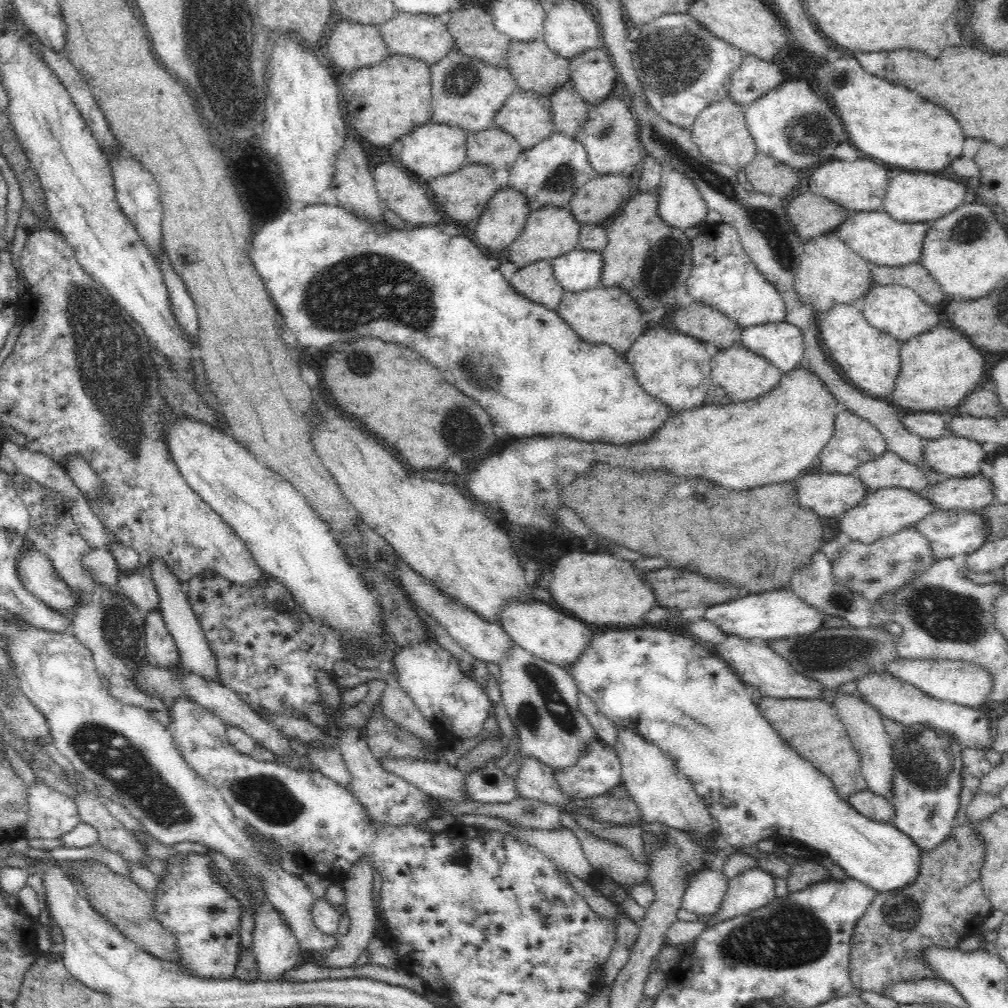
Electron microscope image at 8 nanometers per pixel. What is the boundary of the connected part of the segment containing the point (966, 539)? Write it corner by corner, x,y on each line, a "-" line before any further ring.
936,509
919,520
914,527
928,539
931,551
936,559
952,557
956,554
972,554
989,538
989,525
985,524
981,511

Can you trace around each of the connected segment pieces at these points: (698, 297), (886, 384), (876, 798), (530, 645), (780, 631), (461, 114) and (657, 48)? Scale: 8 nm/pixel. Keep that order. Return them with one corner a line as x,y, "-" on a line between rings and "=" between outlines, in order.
724,222
705,225
704,231
691,239
691,247
691,273
685,282
691,303
708,305
724,313
742,329
785,321
787,309
782,296
752,262
733,226
=
836,304
817,316
821,345
845,378
868,396
890,396
896,377
900,374
899,350
902,342
873,328
862,315
859,304
=
861,791
848,796
847,802
862,816
878,822
893,822
895,809
890,800
872,792
=
506,600
500,612
500,625
518,646
534,656
557,664
568,671
592,638
592,627
564,611
550,607
542,600
=
788,589
740,596
716,606
708,607
702,619
709,620
722,630
724,636
733,634
740,638
760,639
767,644
770,640
780,640
788,636
804,636
816,632
826,626
826,616
806,600
796,596
796,592
=
454,48
442,60
430,66
432,114
430,121
436,124
454,124
467,132
480,132
492,127
494,115
504,106
508,96
519,90
507,66
493,66
483,60
466,56
=
689,12
662,15
639,28
640,40
636,39
638,47
631,52
631,59
650,108
670,124
690,129
696,117
708,104
728,96
731,76
740,68
744,52
702,28

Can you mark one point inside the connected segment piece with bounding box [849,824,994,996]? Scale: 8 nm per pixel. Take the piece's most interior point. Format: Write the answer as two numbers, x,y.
946,903

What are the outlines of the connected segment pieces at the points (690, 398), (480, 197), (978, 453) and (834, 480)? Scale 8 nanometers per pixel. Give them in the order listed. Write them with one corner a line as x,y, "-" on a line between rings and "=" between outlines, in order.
661,326
658,330
648,328
644,334
641,334
627,350
626,360
628,365
632,367
636,380
644,389
644,392
677,412
705,404
711,386
712,356
716,352
717,347
711,346
709,343
678,333
678,331
670,332
667,328
=
465,164
460,170
452,174
437,176
426,182
426,187
431,191
439,210
446,218
446,222
467,224
479,218
484,212
492,195
501,187
496,183
495,171
483,164
=
946,434
926,441
923,460
929,468
949,478
964,478
978,474
985,454
980,443
=
803,473
794,481
797,504
812,509
822,518
842,514
870,492
858,477
851,474

